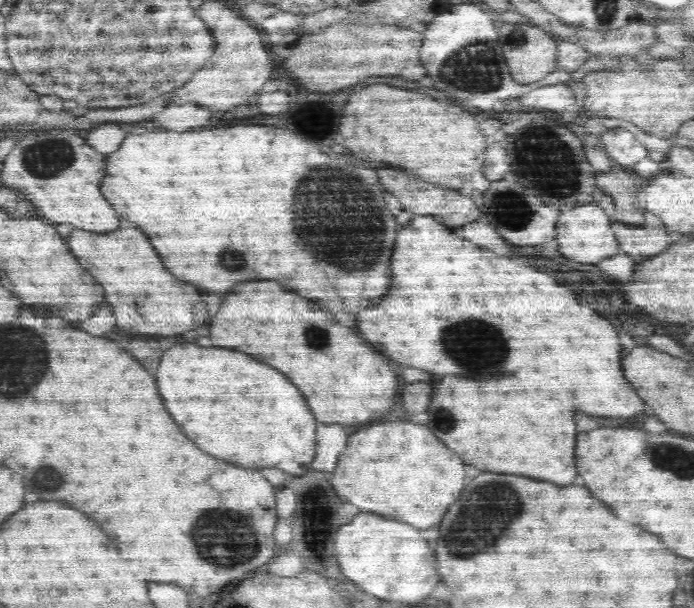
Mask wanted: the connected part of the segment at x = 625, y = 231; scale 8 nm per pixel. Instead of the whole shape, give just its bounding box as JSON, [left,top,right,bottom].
[611,224,672,262]

